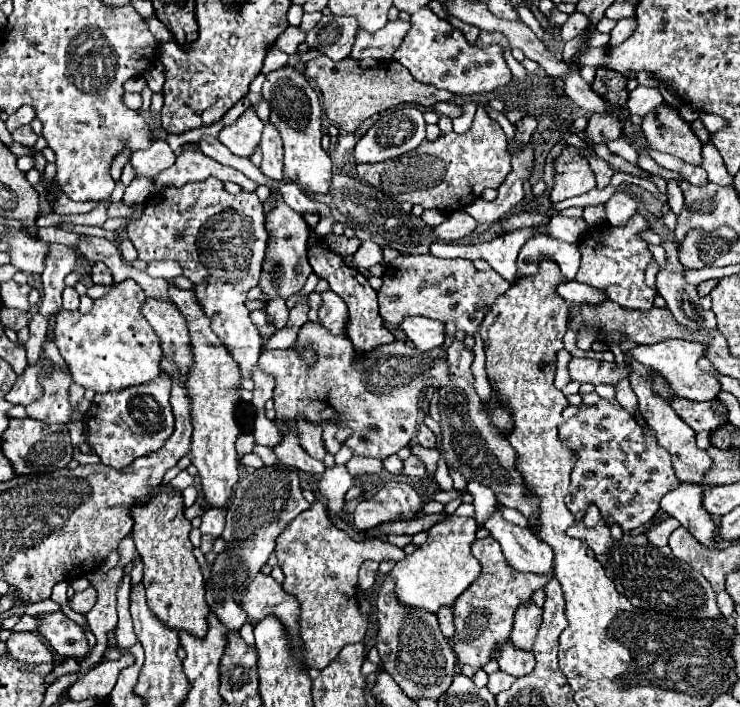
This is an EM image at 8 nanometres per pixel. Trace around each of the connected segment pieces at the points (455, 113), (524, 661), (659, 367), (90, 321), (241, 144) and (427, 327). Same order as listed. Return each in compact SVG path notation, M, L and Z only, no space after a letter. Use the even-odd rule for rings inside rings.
M437 103L433 109L435 109L439 115L451 117L451 119L457 119L457 117L463 115L463 109L461 109L459 105L455 105L455 103Z
M505 641L493 657L499 663L499 669L513 677L523 677L523 675L531 673L533 665L535 665L533 653L515 647L511 641Z
M661 341L661 345L637 345L633 349L633 357L645 367L651 367L661 377L665 377L675 397L687 399L687 401L711 401L711 399L717 399L717 395L721 393L721 383L715 373L703 371L699 367L699 359L705 357L705 351L707 351L707 345L701 345L701 343Z
M127 279L115 283L107 295L95 299L89 313L65 309L57 313L55 345L77 385L103 393L143 385L159 375L159 359L163 355L161 341L153 327L141 317L141 301L145 301L143 289L133 279Z
M247 109L235 123L227 125L219 133L219 141L239 157L251 157L255 147L261 141L263 121L257 117L253 109Z
M407 317L399 327L405 331L405 335L413 341L413 345L419 351L429 351L437 345L443 345L445 341L443 335L445 325L441 321L433 321L425 317Z

